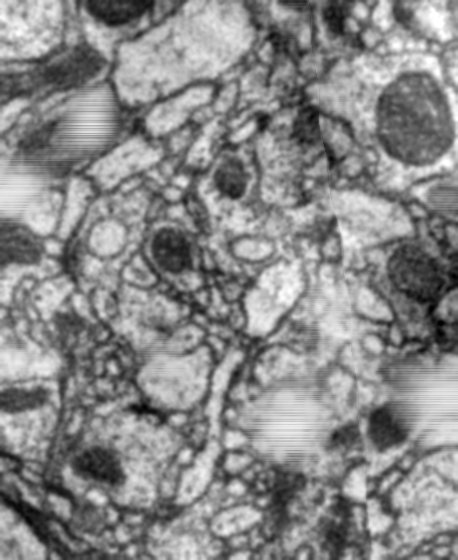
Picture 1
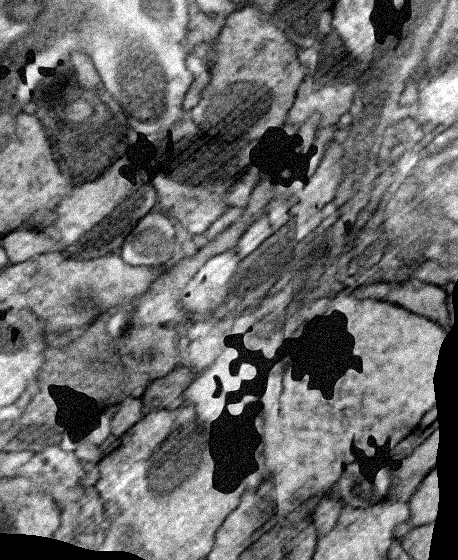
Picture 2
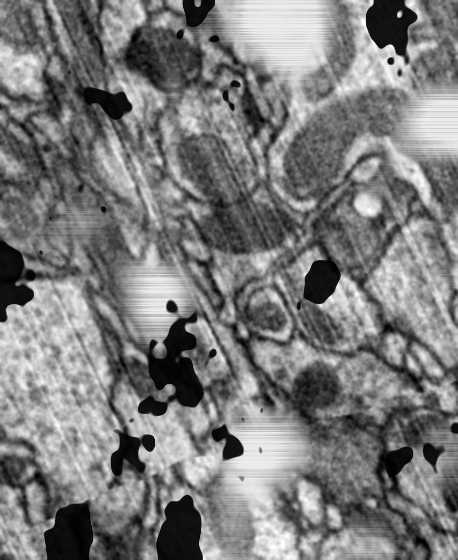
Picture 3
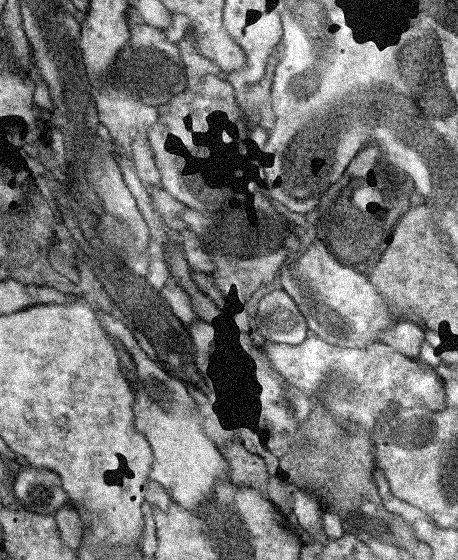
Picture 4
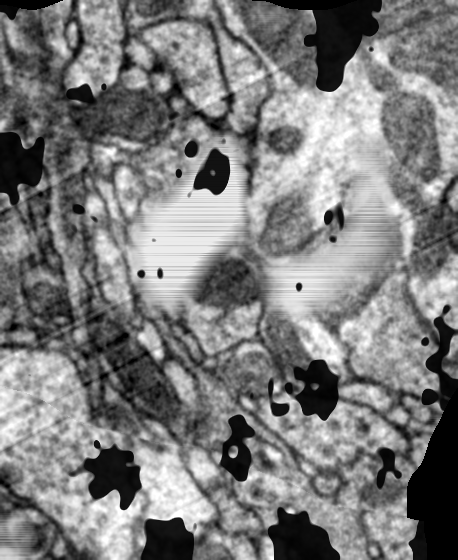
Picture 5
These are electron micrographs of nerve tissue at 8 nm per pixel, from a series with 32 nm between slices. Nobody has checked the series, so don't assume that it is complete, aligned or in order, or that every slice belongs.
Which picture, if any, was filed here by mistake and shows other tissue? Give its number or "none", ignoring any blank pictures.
1

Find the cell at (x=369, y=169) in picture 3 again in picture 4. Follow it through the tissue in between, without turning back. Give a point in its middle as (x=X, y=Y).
(x=362, y=166)

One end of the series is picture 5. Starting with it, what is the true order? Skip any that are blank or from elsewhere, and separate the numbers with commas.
5, 2, 4, 3

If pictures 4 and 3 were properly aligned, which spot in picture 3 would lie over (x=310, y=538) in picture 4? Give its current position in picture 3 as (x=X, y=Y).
(x=310, y=526)

